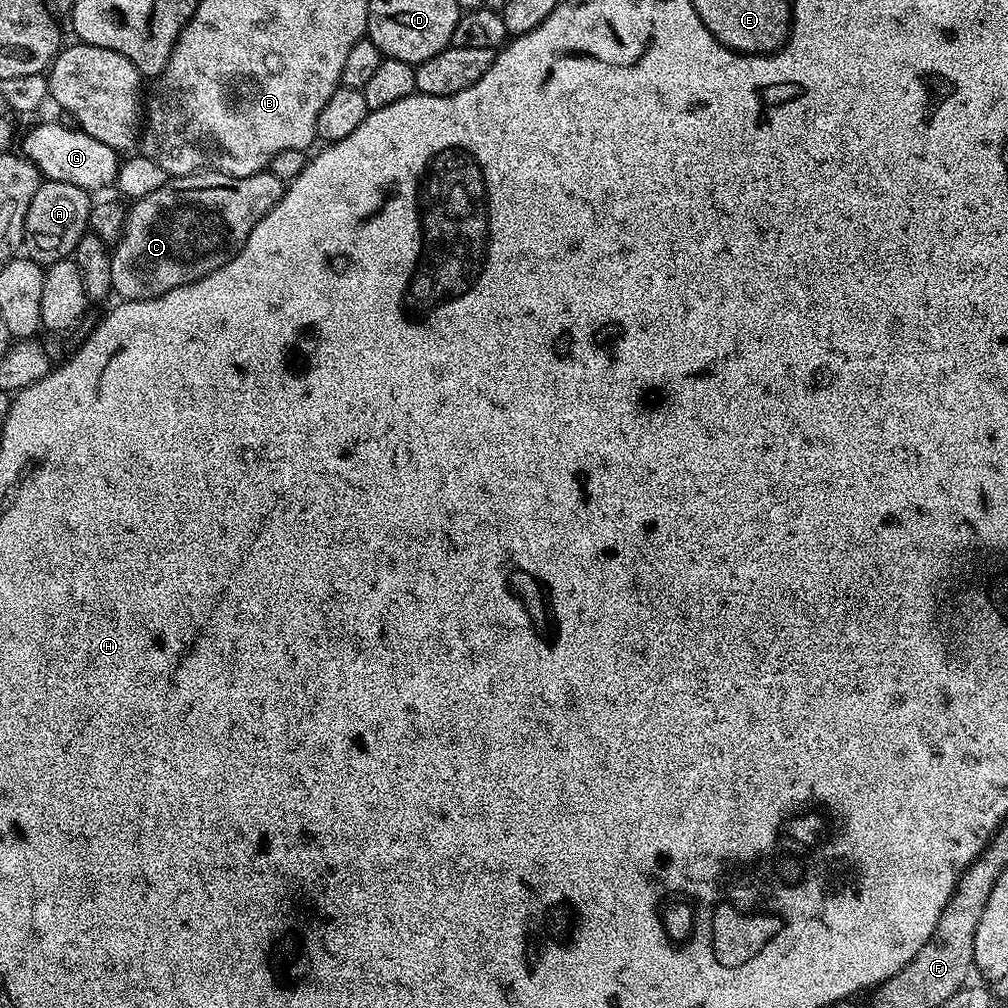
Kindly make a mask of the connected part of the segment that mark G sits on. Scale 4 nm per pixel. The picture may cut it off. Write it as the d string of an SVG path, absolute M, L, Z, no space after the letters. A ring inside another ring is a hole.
M36 124L24 136L24 159L35 164L44 180L70 182L85 190L104 188L113 183L118 167L118 152L103 145L90 134L75 130L71 132L60 124Z

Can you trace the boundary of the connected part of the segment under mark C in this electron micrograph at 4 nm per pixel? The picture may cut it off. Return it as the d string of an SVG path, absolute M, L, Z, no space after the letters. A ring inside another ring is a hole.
M215 170L194 172L190 176L178 176L168 179L154 194L146 194L146 198L131 201L124 218L124 229L120 232L120 239L115 241L111 249L112 261L110 262L110 278L112 279L112 291L121 301L126 300L153 300L170 290L178 290L178 286L186 286L190 282L198 282L203 276L209 276L214 270L221 268L226 262L230 262L233 256L238 255L242 245L250 238L254 226L274 210L274 206L284 197L285 181L279 180L272 172L267 170L255 172L249 176L227 176Z

